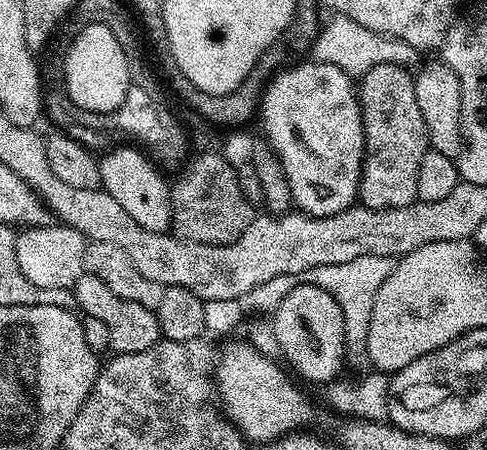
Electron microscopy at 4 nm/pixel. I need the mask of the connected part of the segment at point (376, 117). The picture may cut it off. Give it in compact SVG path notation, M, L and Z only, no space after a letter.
M378 64L359 79L358 93L364 125L364 171L360 174L359 205L375 210L409 206L417 201L418 164L422 164L422 156L430 148L426 124L418 108L418 96L414 96L414 77L405 67Z

